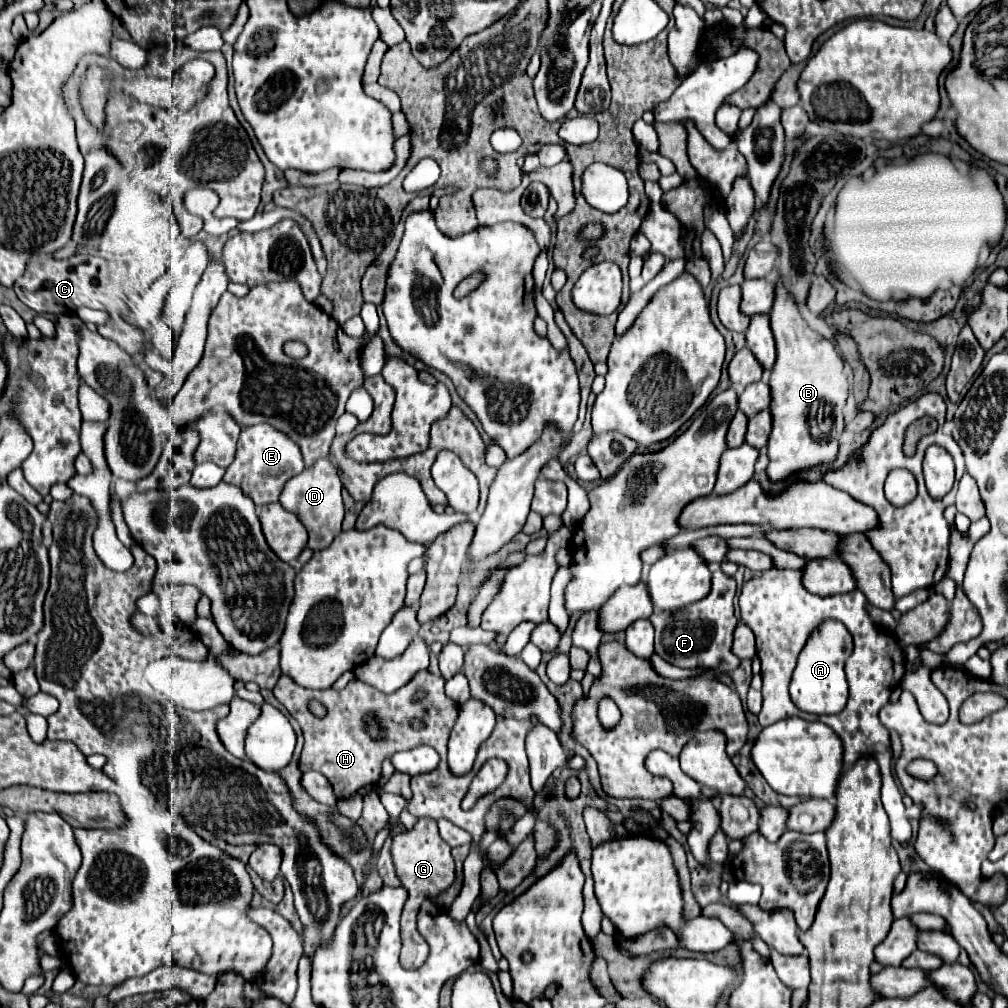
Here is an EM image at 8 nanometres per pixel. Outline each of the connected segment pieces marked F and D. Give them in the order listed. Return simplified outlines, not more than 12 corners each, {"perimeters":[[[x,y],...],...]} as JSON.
{"perimeters":[[[735,580],[655,612],[655,652],[673,666],[733,672]],[[317,460],[291,478],[281,506],[327,548],[341,532],[337,468]]]}

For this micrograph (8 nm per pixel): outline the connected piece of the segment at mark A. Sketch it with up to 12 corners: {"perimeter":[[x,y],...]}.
{"perimeter":[[827,620],[807,640],[791,700],[811,714],[847,704],[847,628]]}

